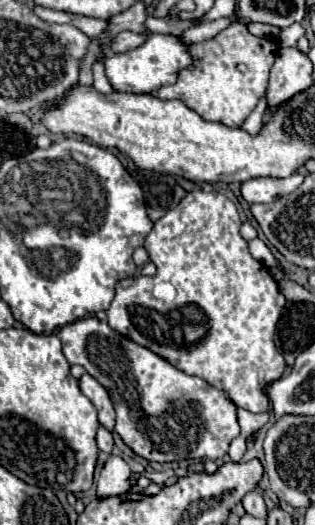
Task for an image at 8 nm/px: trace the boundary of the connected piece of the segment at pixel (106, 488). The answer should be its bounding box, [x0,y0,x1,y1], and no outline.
[98,456,130,498]

